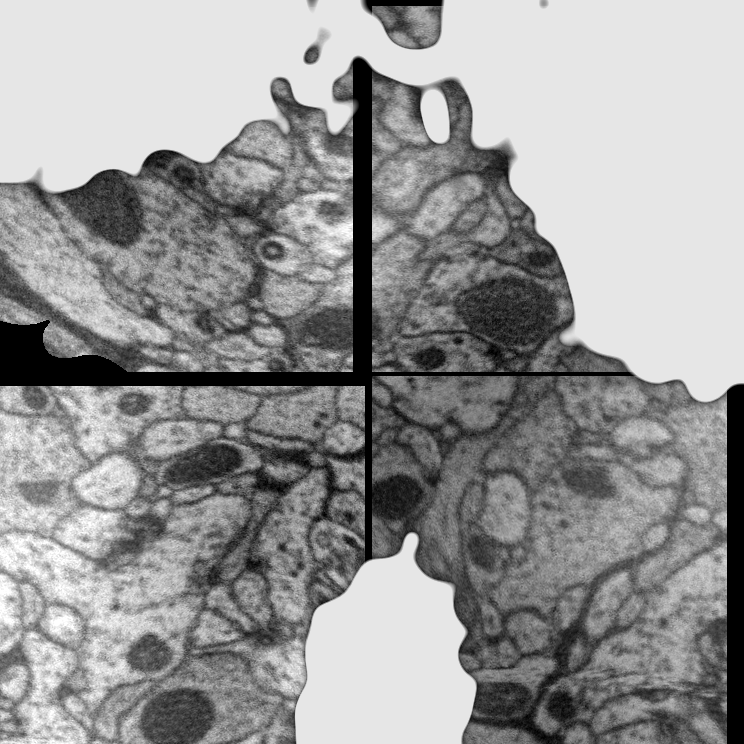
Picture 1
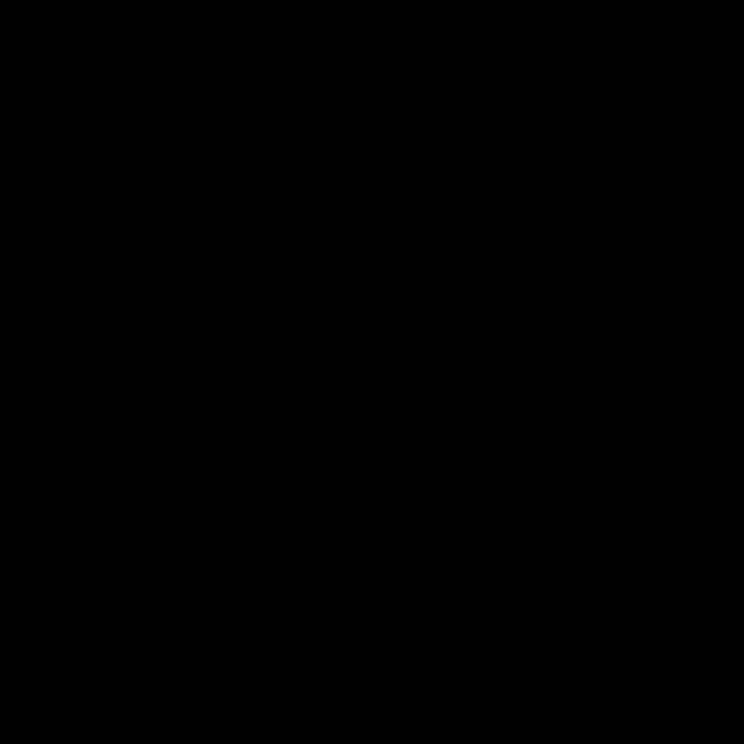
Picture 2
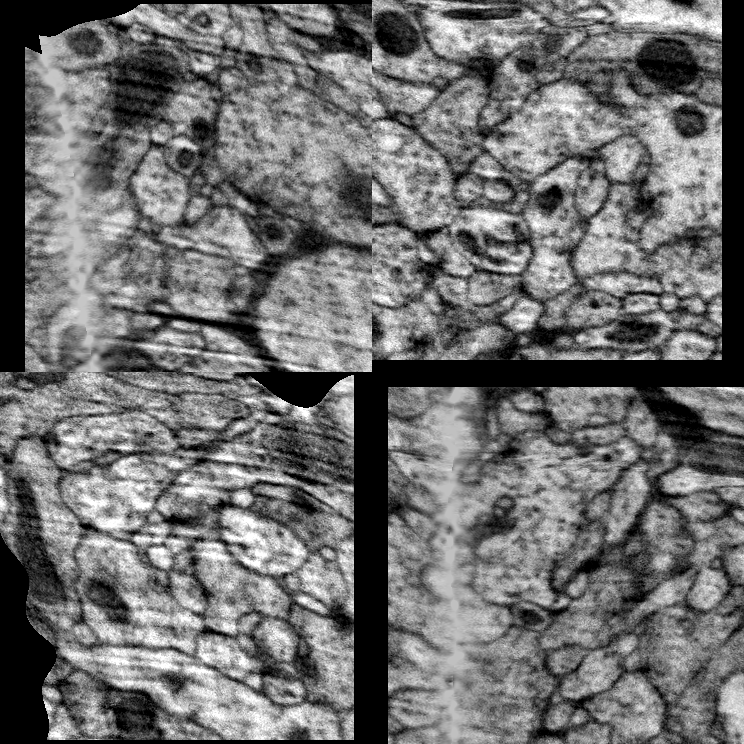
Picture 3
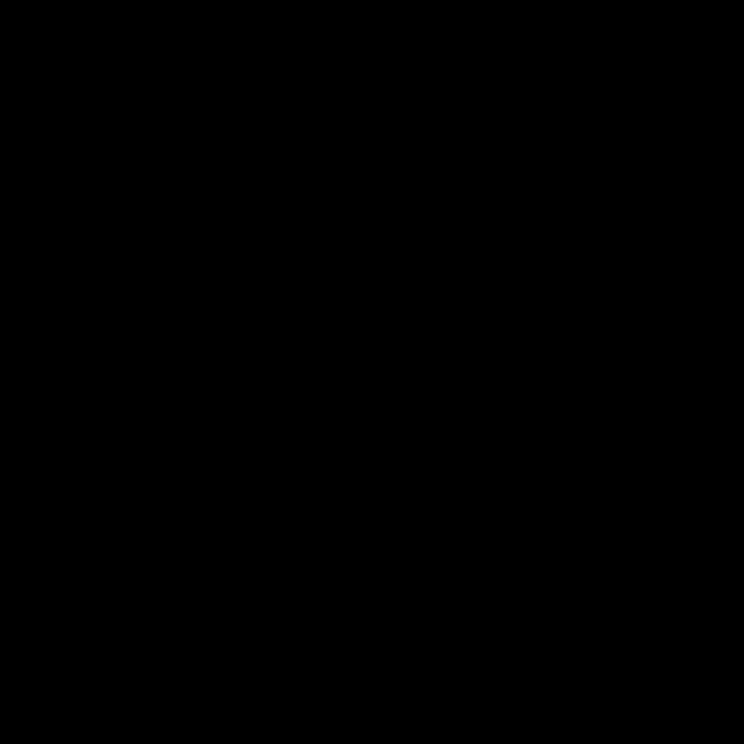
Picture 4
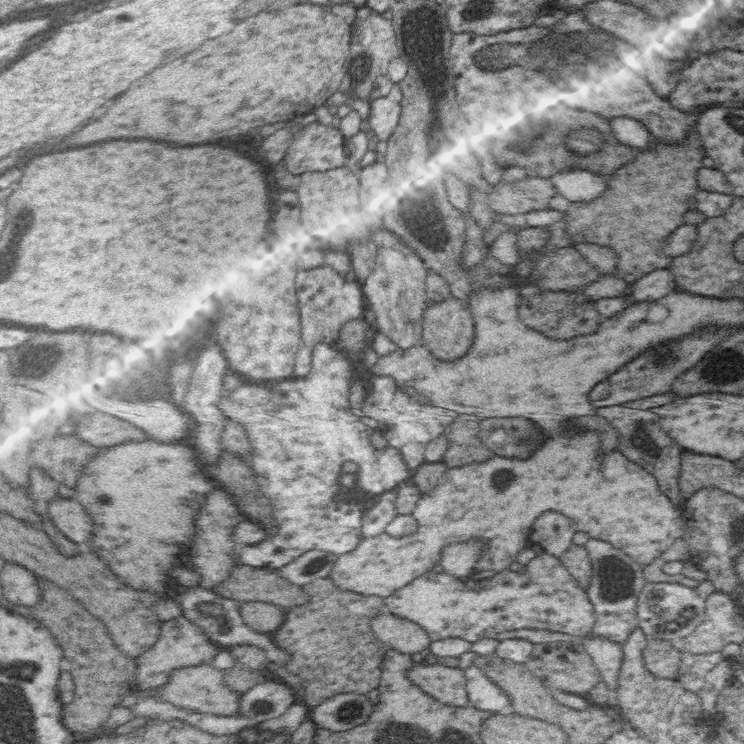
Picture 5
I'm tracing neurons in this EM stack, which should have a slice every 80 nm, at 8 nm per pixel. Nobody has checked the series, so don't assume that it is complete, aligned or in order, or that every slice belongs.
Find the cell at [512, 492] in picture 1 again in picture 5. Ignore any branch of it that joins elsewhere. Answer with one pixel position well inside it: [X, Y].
[68, 517]

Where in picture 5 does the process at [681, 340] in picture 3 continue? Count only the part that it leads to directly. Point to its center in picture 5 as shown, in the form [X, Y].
[446, 684]

